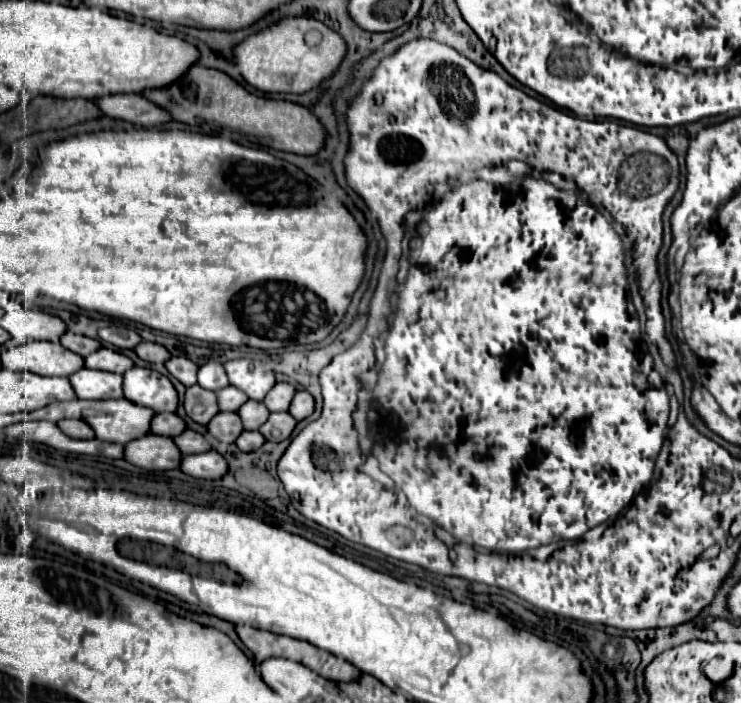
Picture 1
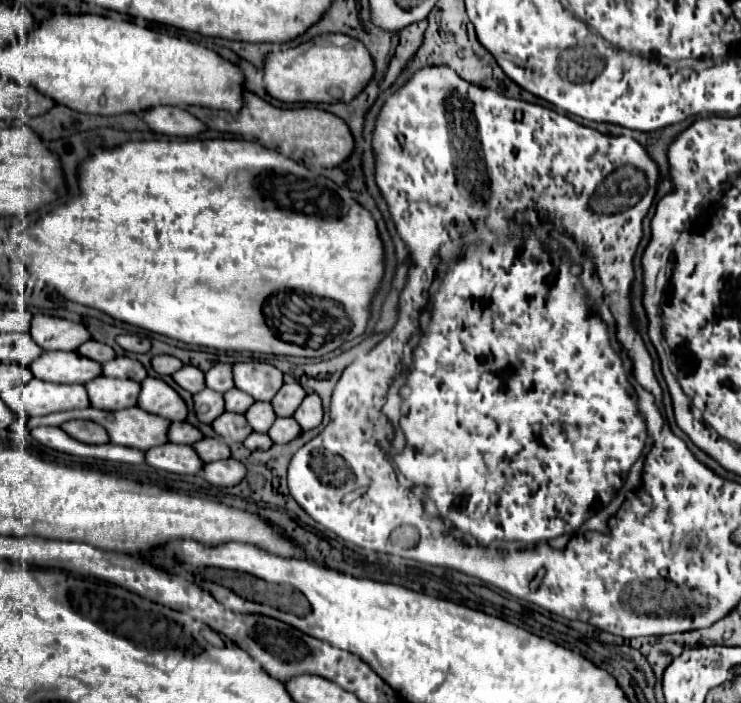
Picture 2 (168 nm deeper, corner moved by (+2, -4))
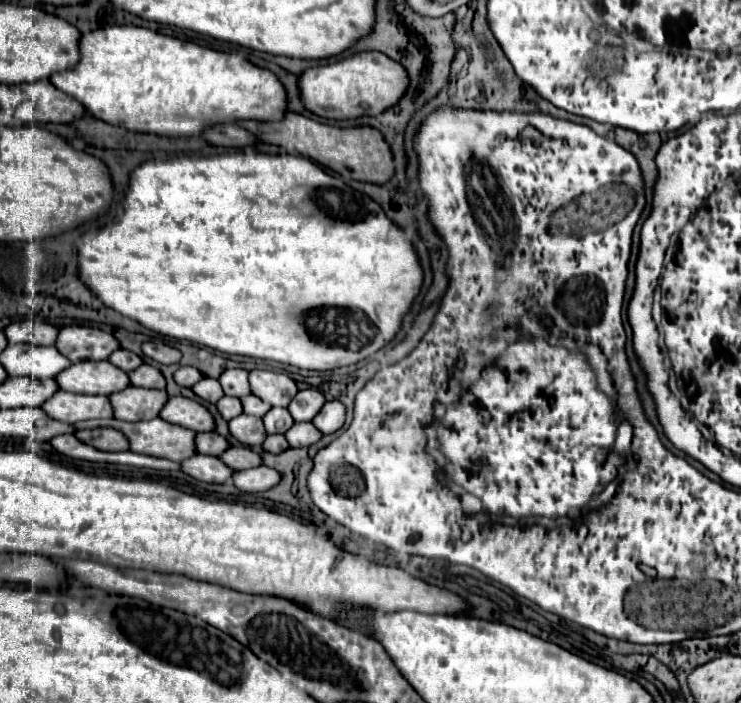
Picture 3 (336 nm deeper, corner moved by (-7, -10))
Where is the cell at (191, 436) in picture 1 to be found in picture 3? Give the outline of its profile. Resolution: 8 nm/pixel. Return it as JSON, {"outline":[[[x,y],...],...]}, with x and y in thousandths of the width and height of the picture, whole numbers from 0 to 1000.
{"outline":[[[309,636],[306,642],[301,642],[296,647],[296,653],[314,670],[325,670],[325,667],[339,667],[352,661],[352,653],[347,644],[341,644],[336,636]]]}

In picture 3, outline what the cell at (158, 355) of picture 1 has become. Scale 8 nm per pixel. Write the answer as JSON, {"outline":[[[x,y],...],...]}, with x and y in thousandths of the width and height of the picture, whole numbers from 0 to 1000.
{"outline":[[[242,522],[233,533],[236,545],[239,548],[247,548],[247,550],[260,550],[260,545],[266,545],[274,533],[263,525],[263,522]]]}

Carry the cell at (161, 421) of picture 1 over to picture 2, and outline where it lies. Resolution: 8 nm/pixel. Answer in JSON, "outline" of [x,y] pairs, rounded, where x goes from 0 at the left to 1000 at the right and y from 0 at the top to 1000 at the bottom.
{"outline":[[[251,599],[248,602],[232,602],[227,622],[229,622],[232,630],[248,630],[248,633],[262,633],[265,627],[275,624],[270,610],[265,610],[262,605],[256,605]]]}

